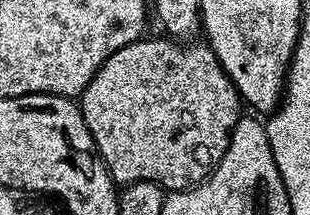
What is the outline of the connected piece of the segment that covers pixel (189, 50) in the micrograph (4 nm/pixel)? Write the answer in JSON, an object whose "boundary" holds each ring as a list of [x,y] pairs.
{"boundary":[[[139,38],[134,43],[116,50],[101,64],[98,68],[98,73],[91,78],[88,86],[80,94],[82,117],[92,134],[92,138],[96,142],[98,155],[102,157],[107,170],[110,171],[110,177],[113,178],[115,185],[125,186],[132,182],[151,180],[161,184],[167,190],[193,188],[195,184],[202,183],[213,172],[214,167],[224,158],[226,148],[230,144],[230,133],[238,125],[240,97],[234,88],[234,83],[232,83],[226,71],[220,66],[216,54],[205,43],[199,42],[199,44],[194,44],[198,42],[190,42],[183,46],[170,38],[161,38],[162,40],[146,39]]]}

